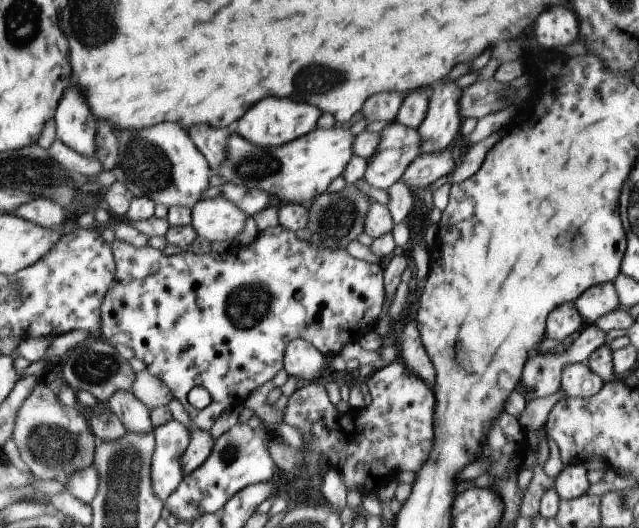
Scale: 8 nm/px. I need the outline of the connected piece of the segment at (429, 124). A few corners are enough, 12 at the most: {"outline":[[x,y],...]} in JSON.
{"outline":[[452,81],[432,89],[417,129],[422,155],[453,146],[464,121],[463,89]]}

